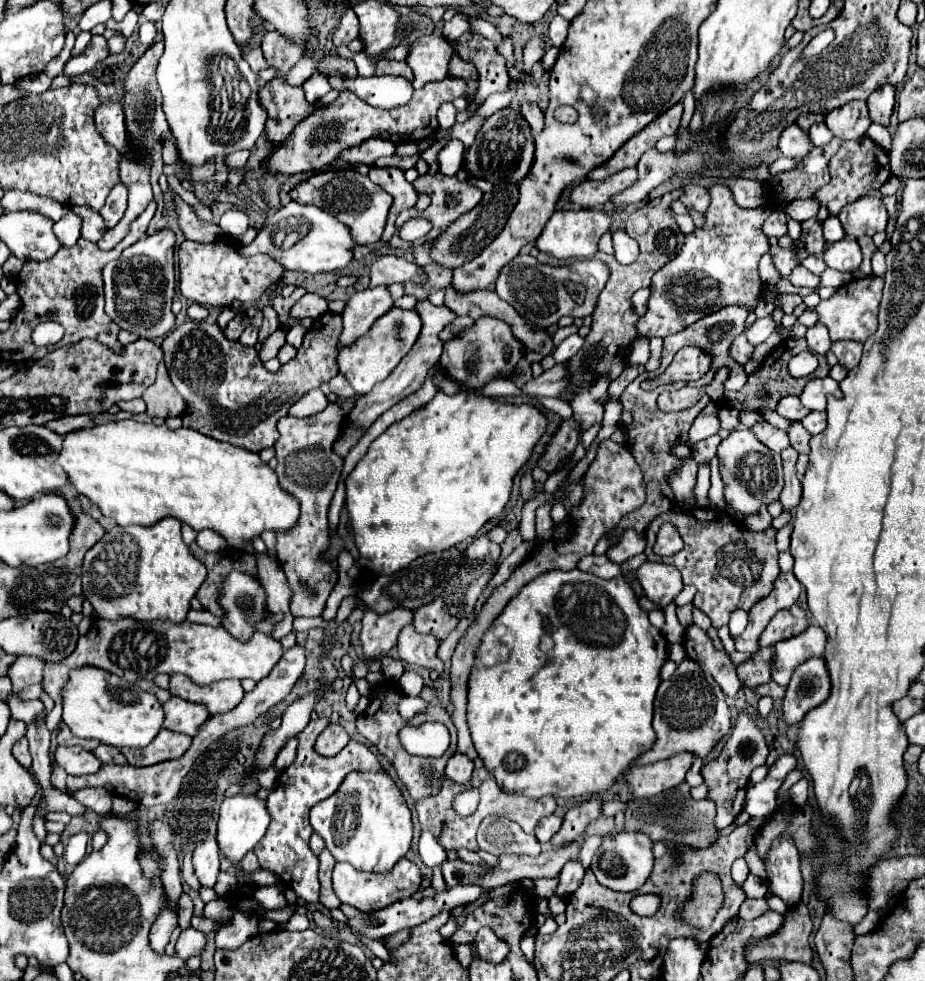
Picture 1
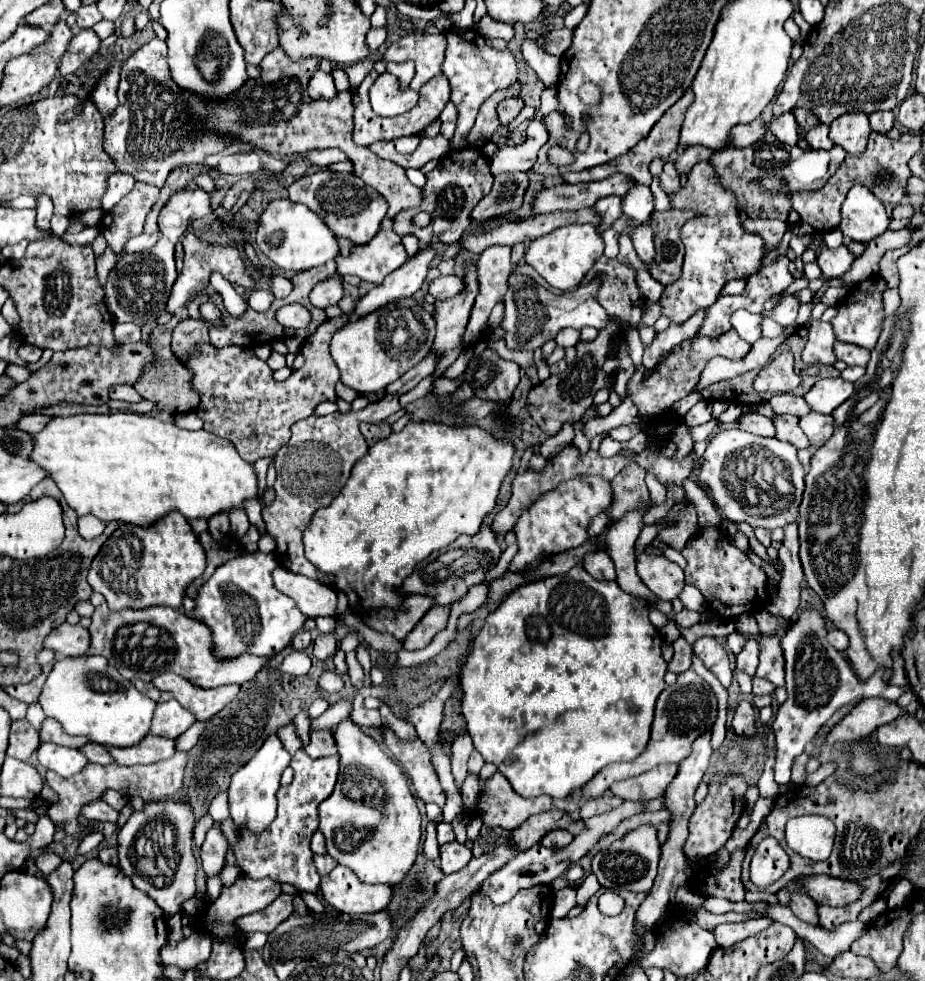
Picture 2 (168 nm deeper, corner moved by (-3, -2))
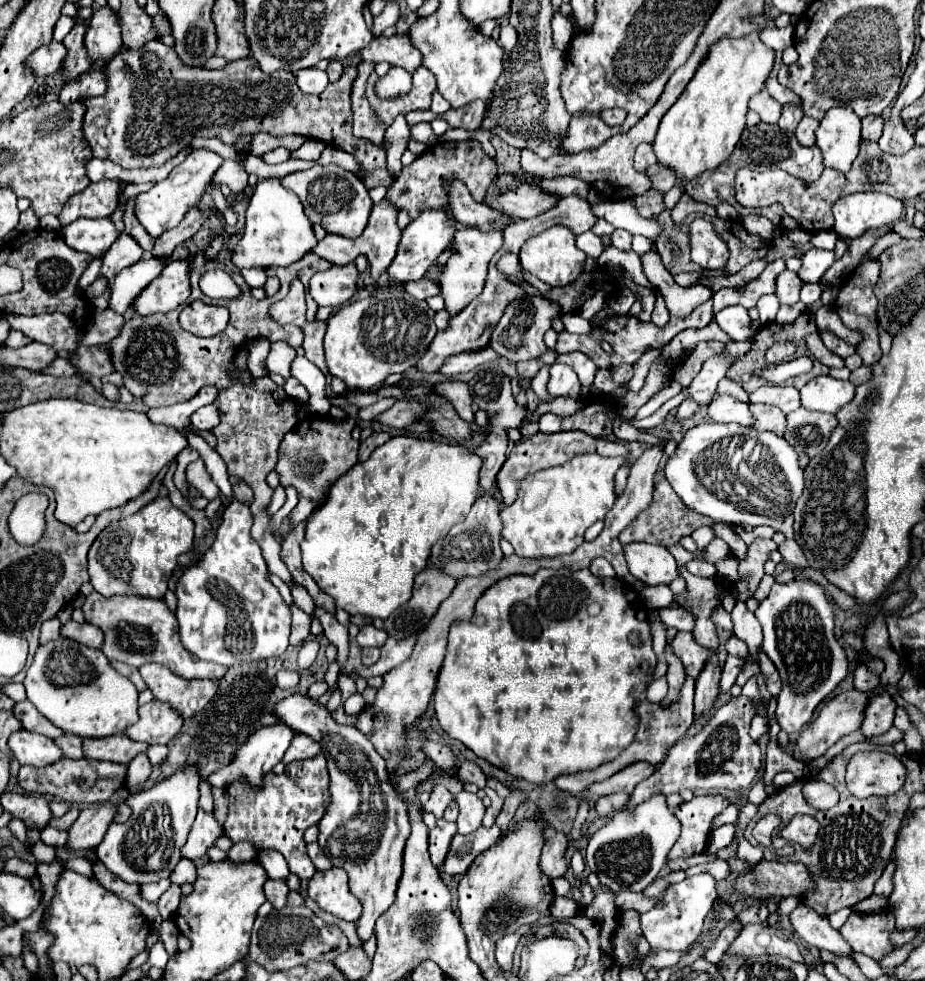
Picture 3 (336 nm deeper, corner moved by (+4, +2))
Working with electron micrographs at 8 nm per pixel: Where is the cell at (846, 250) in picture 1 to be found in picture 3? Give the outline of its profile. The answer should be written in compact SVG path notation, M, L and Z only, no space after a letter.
M809 247L805 251L805 255L801 257L803 265L799 269L799 277L803 283L819 283L819 279L823 277L823 273L835 263L835 253L827 251L827 249L817 249L817 247Z

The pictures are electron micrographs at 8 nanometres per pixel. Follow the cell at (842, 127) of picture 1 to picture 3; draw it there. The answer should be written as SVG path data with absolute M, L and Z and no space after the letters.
M833 107L817 129L817 147L823 153L825 167L849 171L859 155L861 119L849 107Z

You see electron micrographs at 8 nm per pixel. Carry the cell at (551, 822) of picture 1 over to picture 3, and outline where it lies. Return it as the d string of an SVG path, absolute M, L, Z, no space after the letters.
M549 833L543 845L543 853L541 853L541 869L545 871L545 875L553 877L563 877L563 873L567 871L567 861L565 861L565 851L567 851L567 835L565 833Z

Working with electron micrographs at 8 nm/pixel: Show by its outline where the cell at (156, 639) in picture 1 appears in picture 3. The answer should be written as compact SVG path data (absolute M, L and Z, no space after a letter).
M93 591L83 605L83 613L87 623L97 625L103 631L105 649L101 651L107 655L109 661L123 661L137 669L145 663L159 663L183 679L219 681L219 677L225 677L227 673L227 667L201 661L181 645L177 617L173 611L167 609L165 601L161 599L145 599L131 595L115 595L111 599L105 599Z

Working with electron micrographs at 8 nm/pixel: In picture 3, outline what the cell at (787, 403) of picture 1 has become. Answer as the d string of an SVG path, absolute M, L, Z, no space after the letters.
M759 387L749 395L751 403L767 403L779 407L783 413L791 413L801 407L799 391L793 387Z

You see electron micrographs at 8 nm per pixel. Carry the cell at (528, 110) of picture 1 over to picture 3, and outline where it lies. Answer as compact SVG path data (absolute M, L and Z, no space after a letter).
M477 99L461 109L449 109L443 119L449 123L449 127L463 127L463 129L477 129L481 127L485 115L489 109L489 101Z

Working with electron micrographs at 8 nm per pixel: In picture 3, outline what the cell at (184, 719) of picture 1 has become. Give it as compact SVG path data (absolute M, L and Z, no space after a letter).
M151 701L139 707L139 721L131 725L125 733L133 741L153 743L169 743L183 727L183 717L169 703Z

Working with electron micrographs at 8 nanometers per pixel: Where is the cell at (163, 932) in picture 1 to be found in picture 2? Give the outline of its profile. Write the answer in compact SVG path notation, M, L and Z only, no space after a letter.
M150 801L142 811L132 811L126 825L118 831L118 867L126 877L132 879L132 885L146 895L150 895L164 913L178 913L182 901L194 897L196 891L196 857L192 851L192 833L194 833L194 811L186 801Z

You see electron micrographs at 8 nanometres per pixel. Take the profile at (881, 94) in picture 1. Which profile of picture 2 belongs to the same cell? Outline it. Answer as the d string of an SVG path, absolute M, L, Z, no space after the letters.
M892 111L872 113L870 115L870 127L872 127L872 131L876 131L880 135L886 135L894 127L894 115L892 115Z

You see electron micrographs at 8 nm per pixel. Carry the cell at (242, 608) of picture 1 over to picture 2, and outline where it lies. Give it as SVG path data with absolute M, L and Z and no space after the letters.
M244 553L220 565L214 575L200 587L196 607L186 611L188 617L204 623L212 633L212 655L222 659L244 653L272 657L288 647L294 633L304 627L308 617L298 609L294 599L282 595L272 583L272 571L278 567L274 553Z

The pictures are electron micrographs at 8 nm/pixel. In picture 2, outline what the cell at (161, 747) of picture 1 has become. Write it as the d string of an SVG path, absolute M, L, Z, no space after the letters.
M148 735L144 737L144 741L140 741L140 745L108 747L108 753L118 765L150 765L150 763L158 763L162 759L172 757L176 749L172 739Z

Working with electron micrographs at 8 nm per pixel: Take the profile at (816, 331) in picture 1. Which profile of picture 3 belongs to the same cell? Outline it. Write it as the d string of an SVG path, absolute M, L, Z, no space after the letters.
M819 333L807 335L807 337L805 337L805 345L807 345L809 353L811 353L817 361L821 361L823 365L827 365L827 367L843 367L843 359L841 359L839 355L831 353L831 351L823 345L823 341L819 339Z

